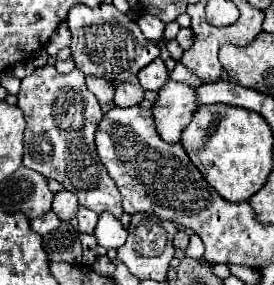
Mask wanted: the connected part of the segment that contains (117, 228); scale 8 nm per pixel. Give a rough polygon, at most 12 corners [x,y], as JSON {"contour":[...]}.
{"contour":[[100,215],[94,235],[104,249],[118,249],[128,237],[112,215]]}

